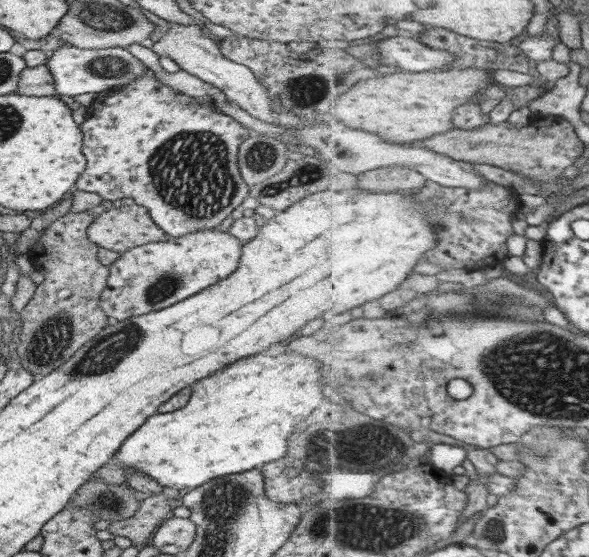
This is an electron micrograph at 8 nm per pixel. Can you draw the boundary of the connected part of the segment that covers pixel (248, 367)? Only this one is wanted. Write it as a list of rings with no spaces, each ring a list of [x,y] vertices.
[[[263,353],[254,354],[249,358],[241,358],[220,368],[215,371],[211,376],[207,376],[194,382],[191,385],[192,391],[190,397],[185,403],[185,406],[179,407],[177,410],[173,410],[168,413],[156,413],[150,415],[145,419],[145,422],[134,430],[130,435],[119,445],[116,453],[111,458],[115,464],[121,466],[123,469],[132,468],[137,472],[142,472],[145,476],[150,476],[157,484],[165,486],[165,488],[175,488],[175,490],[183,493],[186,490],[197,488],[203,483],[207,483],[212,478],[219,478],[227,474],[242,473],[246,470],[259,469],[262,464],[271,462],[271,460],[277,460],[281,458],[287,448],[285,448],[285,440],[293,426],[299,424],[313,408],[315,408],[315,362],[311,358],[297,358],[297,356],[291,356],[291,354],[279,354],[279,356],[265,356]]]

